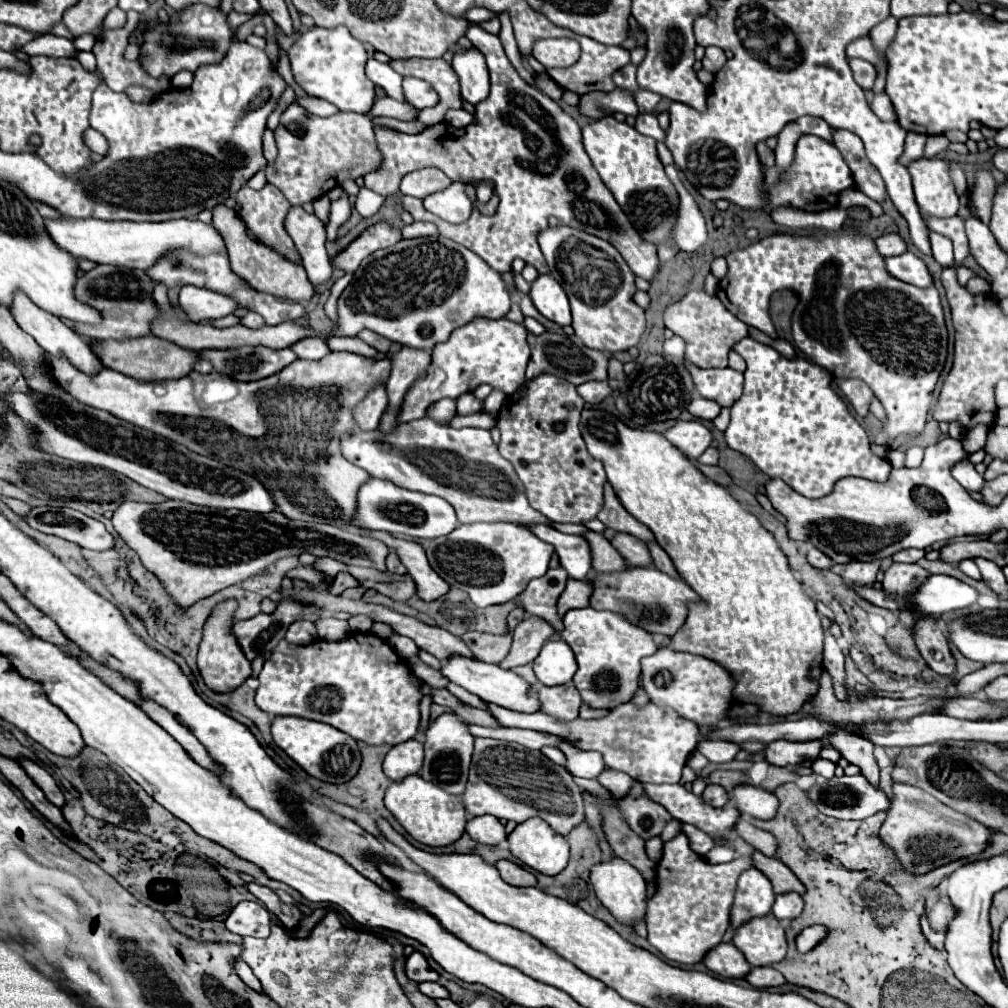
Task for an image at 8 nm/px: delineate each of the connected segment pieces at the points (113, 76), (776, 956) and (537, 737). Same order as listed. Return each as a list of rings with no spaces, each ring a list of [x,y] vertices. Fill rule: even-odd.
[[[123,28],[117,30],[103,30],[99,32],[99,40],[93,46],[93,52],[99,52],[97,70],[107,86],[115,92],[124,92],[125,86],[139,84],[151,88],[155,92],[165,92],[169,88],[169,78],[151,78],[143,72],[139,60],[125,60],[125,32]]]
[[[771,916],[741,926],[735,932],[733,944],[743,952],[745,960],[751,966],[771,966],[775,962],[781,962],[787,954],[785,930]]]
[[[467,724],[469,734],[475,738],[495,738],[501,742],[515,742],[527,748],[543,748],[543,746],[557,746],[559,742],[563,742],[561,738],[555,738],[553,734],[543,734],[543,732],[533,732],[533,730],[521,730],[521,728],[505,728],[505,726],[497,726],[497,728],[483,728],[477,724]]]

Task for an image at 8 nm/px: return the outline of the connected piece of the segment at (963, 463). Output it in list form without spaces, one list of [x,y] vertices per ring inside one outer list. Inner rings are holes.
[[[959,460],[955,466],[951,466],[951,476],[967,490],[979,492],[983,486],[983,476],[979,476],[969,460]]]

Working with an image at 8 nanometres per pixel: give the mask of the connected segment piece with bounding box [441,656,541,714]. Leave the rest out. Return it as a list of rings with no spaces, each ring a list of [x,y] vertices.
[[[453,656],[447,660],[447,664],[443,664],[441,668],[443,676],[449,678],[451,682],[463,686],[465,690],[469,690],[471,694],[479,696],[481,700],[485,702],[491,702],[491,704],[497,704],[501,708],[507,708],[507,710],[515,710],[515,712],[527,712],[527,714],[533,714],[533,712],[539,712],[539,696],[537,694],[531,694],[529,696],[529,688],[531,684],[525,682],[521,676],[517,676],[515,672],[511,670],[503,670],[495,664],[485,664],[481,660],[471,660],[471,658],[463,658],[463,656]]]

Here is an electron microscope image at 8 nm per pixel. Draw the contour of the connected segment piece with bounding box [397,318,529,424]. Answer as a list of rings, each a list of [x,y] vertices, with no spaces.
[[[475,318],[467,326],[461,326],[451,334],[447,342],[435,344],[433,360],[429,374],[421,376],[405,394],[397,422],[411,422],[423,418],[429,404],[441,398],[459,398],[465,392],[471,392],[479,384],[489,384],[507,396],[511,396],[525,382],[525,368],[529,362],[529,344],[527,330],[507,318],[489,320]]]

